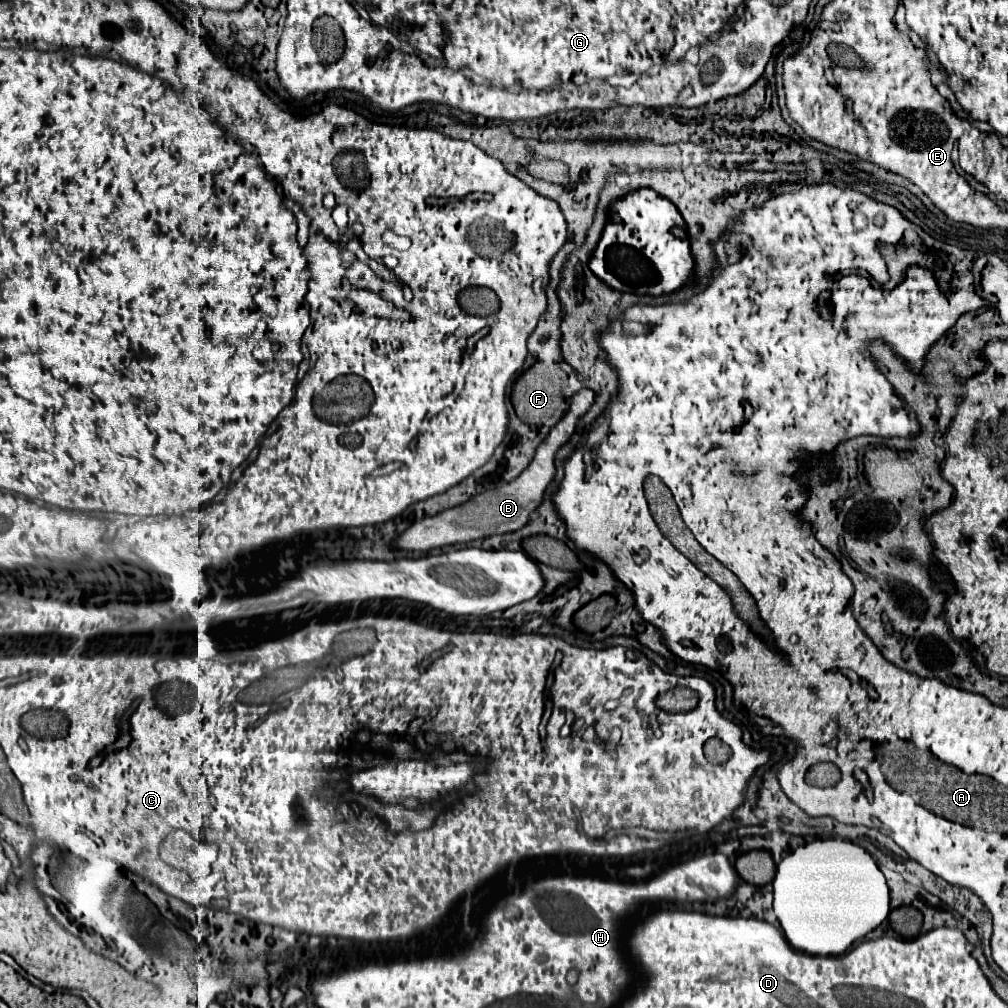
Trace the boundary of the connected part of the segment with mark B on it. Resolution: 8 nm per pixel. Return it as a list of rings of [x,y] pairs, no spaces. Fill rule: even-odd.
[[[585,388],[573,396],[571,412],[567,412],[563,416],[563,420],[555,428],[551,428],[549,436],[537,448],[537,454],[531,462],[531,468],[527,472],[523,472],[515,482],[499,486],[497,490],[491,490],[491,492],[483,492],[483,494],[475,496],[473,500],[469,500],[465,506],[457,506],[453,510],[443,510],[437,516],[429,516],[429,518],[415,522],[413,528],[407,528],[397,538],[395,548],[427,552],[433,548],[451,546],[451,544],[465,544],[465,542],[473,542],[473,540],[479,540],[479,538],[485,538],[491,534],[507,534],[507,532],[515,532],[519,528],[523,528],[531,520],[531,514],[541,506],[545,490],[549,488],[549,484],[555,478],[555,454],[557,454],[557,450],[573,436],[579,418],[593,406],[593,402],[595,400],[589,398]]]

